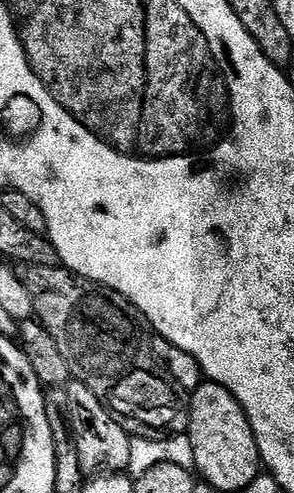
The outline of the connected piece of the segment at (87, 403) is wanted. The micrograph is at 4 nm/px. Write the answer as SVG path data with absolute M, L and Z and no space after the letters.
M72 381L67 384L65 390L69 393L69 417L73 425L73 437L77 441L77 453L81 457L81 469L84 476L94 477L100 473L126 472L129 465L129 449L132 441L128 428L126 426L123 428L119 424L122 422L112 414L107 404L100 401L97 393L93 393L93 389L89 389L84 383Z

